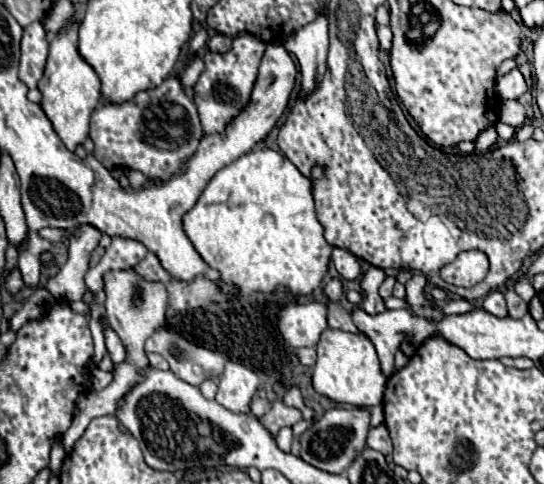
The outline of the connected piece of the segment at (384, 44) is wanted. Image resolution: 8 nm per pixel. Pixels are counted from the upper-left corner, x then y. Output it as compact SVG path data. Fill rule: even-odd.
M380 25L378 27L378 39L380 39L380 47L384 51L390 51L390 45L392 45L392 29L388 25Z

